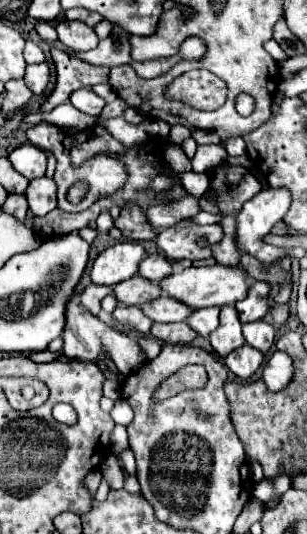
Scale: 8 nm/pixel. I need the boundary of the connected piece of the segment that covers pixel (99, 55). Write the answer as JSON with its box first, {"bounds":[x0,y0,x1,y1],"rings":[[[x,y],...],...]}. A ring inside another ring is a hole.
{"bounds":[71,24,131,68],"rings":[[[111,24],[111,26],[113,26],[111,36],[101,40],[97,48],[89,52],[73,52],[71,56],[77,56],[95,66],[109,66],[109,68],[129,64],[131,62],[131,44],[129,44],[131,34],[123,30],[119,24]]]}

